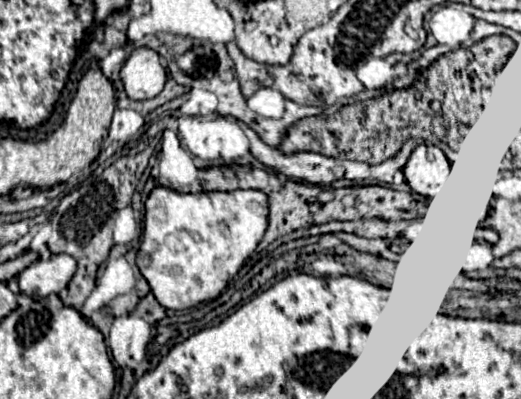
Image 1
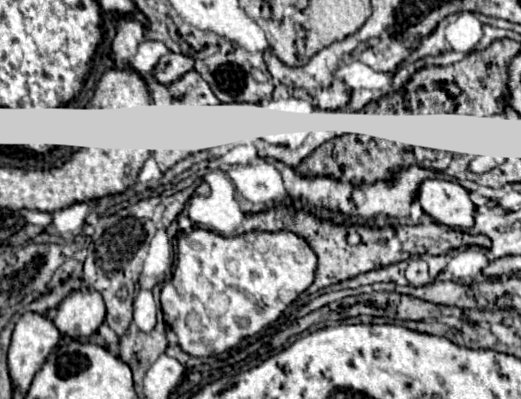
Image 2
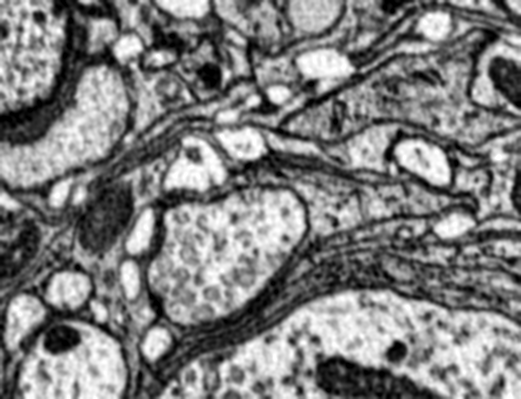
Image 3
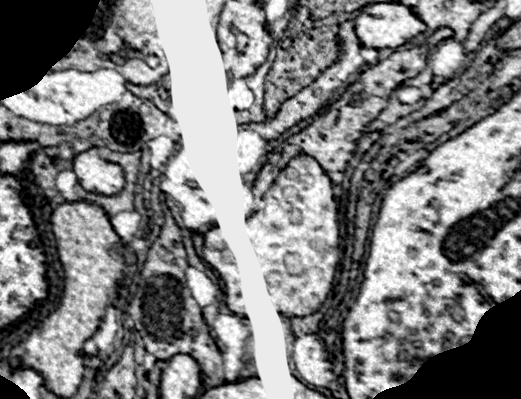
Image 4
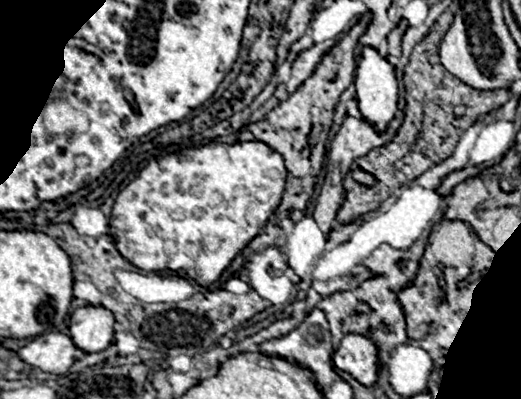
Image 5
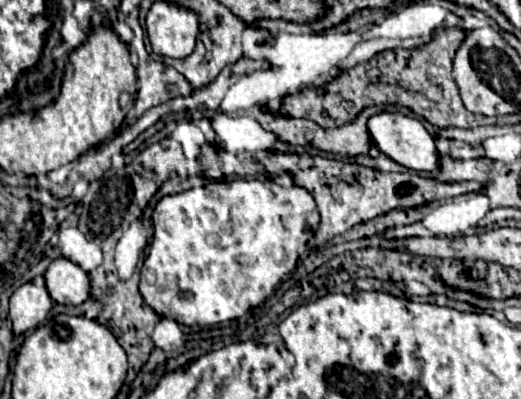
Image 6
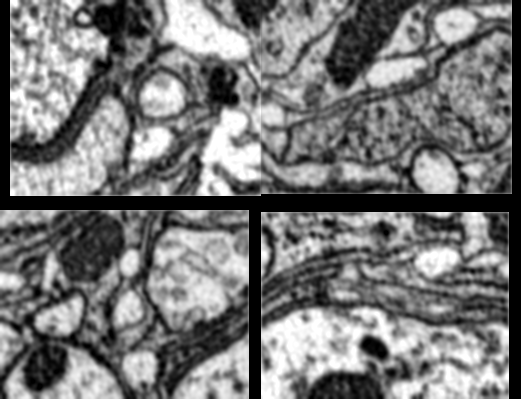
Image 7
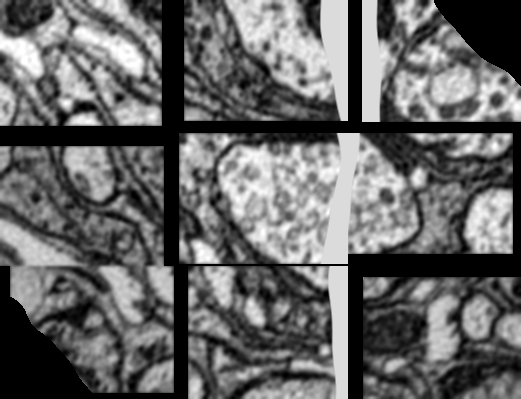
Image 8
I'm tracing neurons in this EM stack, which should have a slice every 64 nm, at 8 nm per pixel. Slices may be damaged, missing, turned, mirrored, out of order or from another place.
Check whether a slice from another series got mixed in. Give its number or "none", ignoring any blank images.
none

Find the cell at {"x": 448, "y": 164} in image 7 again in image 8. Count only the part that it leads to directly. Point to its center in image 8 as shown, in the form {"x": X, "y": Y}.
{"x": 90, "y": 170}

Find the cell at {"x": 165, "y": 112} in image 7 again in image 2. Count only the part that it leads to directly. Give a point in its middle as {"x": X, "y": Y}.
{"x": 172, "y": 66}

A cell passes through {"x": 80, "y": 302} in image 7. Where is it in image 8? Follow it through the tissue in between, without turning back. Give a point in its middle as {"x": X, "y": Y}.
{"x": 478, "y": 312}

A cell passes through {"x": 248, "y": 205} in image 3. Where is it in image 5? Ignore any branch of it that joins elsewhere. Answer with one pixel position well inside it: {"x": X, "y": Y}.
{"x": 194, "y": 211}

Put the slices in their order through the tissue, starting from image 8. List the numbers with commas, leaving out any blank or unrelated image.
8, 6, 5, 3, 2, 4, 1, 7

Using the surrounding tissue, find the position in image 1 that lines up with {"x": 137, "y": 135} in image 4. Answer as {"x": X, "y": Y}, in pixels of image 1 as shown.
{"x": 201, "y": 75}

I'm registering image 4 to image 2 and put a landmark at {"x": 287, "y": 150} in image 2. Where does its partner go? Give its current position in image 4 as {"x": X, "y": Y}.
{"x": 242, "y": 108}

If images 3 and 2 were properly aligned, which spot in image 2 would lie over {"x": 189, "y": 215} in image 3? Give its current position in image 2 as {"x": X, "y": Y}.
{"x": 204, "y": 242}

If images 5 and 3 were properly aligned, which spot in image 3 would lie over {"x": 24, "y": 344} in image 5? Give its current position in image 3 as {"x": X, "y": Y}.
{"x": 21, "y": 338}

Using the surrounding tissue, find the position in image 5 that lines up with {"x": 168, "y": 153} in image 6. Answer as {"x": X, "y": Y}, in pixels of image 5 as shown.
{"x": 257, "y": 303}

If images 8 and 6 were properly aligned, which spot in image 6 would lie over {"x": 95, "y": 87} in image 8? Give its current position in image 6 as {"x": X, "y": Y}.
{"x": 435, "y": 176}

